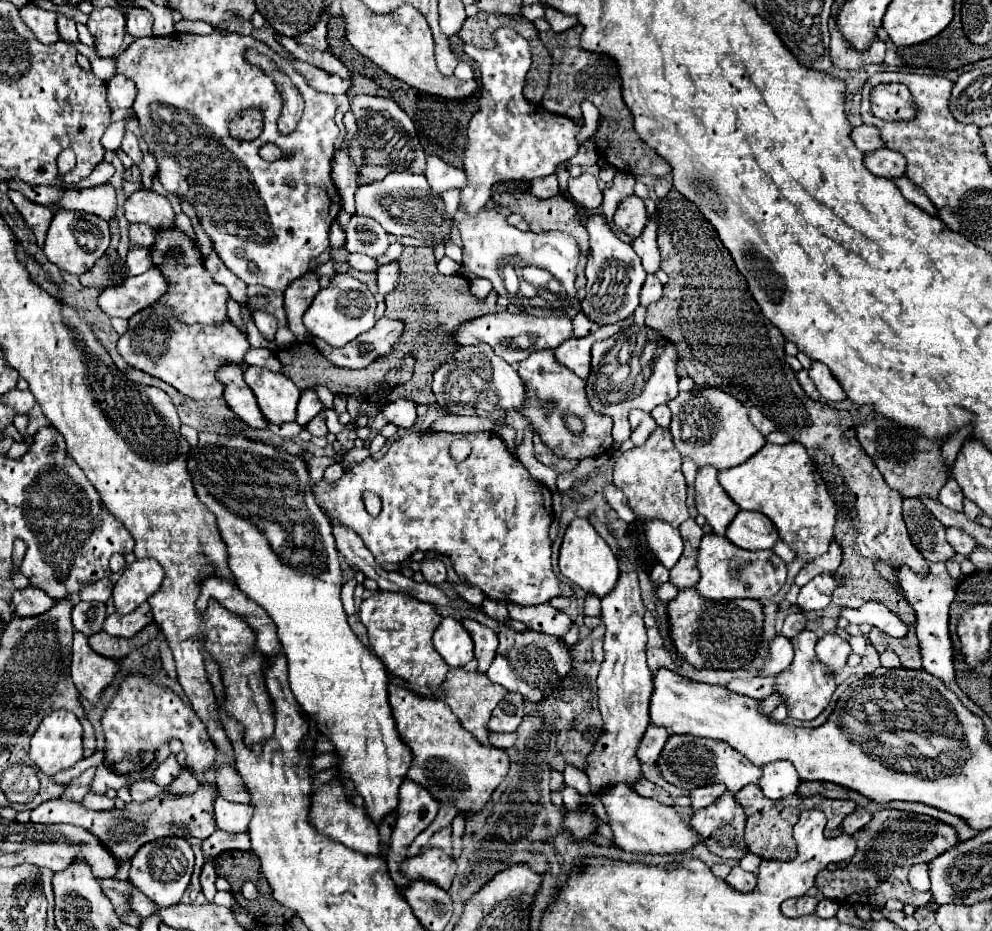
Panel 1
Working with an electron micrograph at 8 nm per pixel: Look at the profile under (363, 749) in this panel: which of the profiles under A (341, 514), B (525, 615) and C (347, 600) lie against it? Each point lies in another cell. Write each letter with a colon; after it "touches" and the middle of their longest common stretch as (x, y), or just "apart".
A: touches (319, 504)
B: apart
C: touches (341, 601)

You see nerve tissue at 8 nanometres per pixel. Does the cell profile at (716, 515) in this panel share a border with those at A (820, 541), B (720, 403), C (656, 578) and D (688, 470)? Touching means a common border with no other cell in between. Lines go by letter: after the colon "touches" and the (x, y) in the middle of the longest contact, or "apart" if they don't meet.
A: touches (725, 491)
B: touches (709, 465)
C: apart
D: touches (695, 476)

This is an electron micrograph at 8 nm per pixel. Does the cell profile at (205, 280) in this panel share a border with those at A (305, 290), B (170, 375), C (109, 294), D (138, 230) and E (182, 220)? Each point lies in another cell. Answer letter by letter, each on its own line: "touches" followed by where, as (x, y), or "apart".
A: apart
B: touches (190, 323)
C: touches (163, 279)
D: touches (153, 239)
E: touches (185, 233)

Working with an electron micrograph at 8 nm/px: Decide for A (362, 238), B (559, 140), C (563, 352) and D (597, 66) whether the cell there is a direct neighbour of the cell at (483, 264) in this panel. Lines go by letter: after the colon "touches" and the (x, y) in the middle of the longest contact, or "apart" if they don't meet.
A: apart
B: touches (474, 213)
C: apart
D: apart

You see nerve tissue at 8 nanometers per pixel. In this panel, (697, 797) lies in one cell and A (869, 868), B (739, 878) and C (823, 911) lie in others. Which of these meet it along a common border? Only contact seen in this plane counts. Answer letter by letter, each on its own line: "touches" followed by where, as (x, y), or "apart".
A: apart
B: apart
C: apart

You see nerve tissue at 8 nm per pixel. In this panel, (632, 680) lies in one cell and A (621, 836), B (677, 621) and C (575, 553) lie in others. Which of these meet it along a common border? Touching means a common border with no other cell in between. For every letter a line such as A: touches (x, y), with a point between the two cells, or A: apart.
A: touches (615, 785)
B: apart
C: touches (617, 579)

